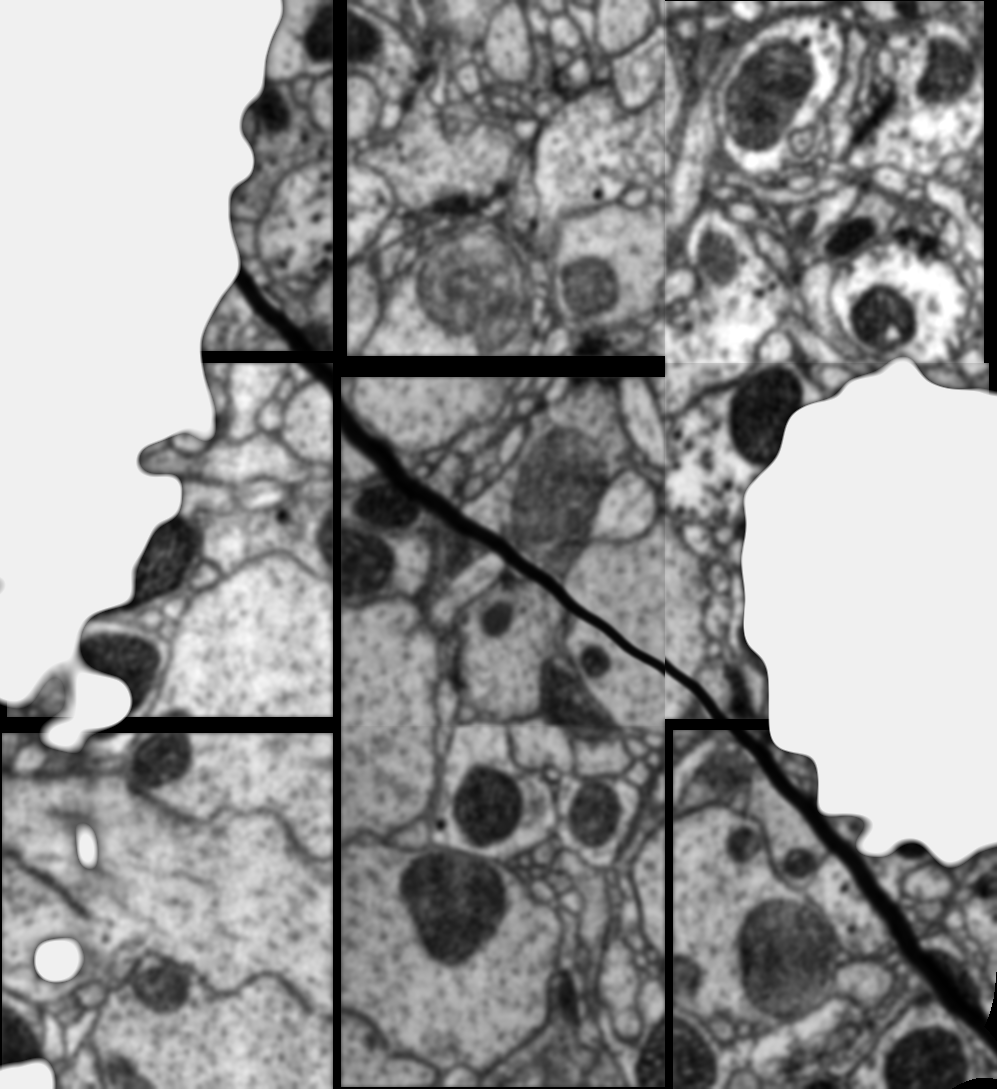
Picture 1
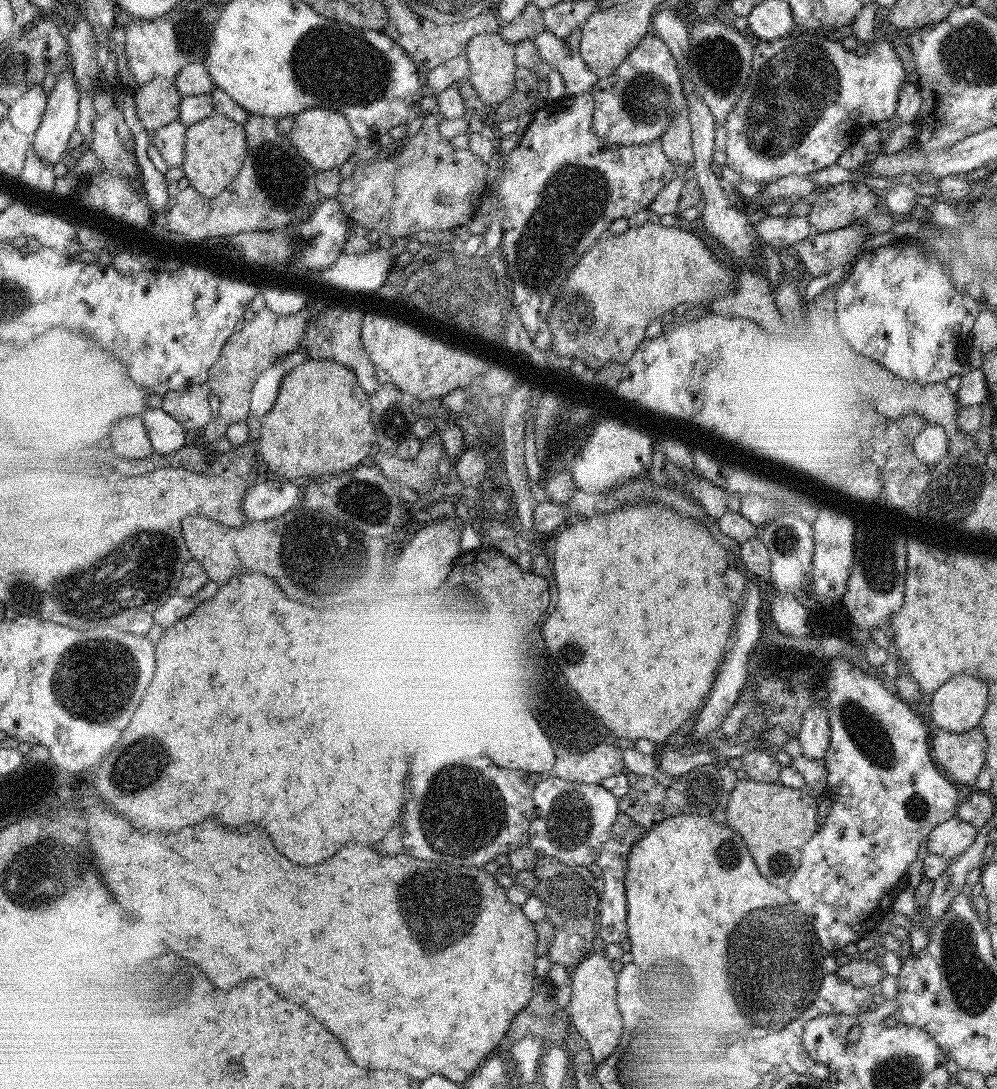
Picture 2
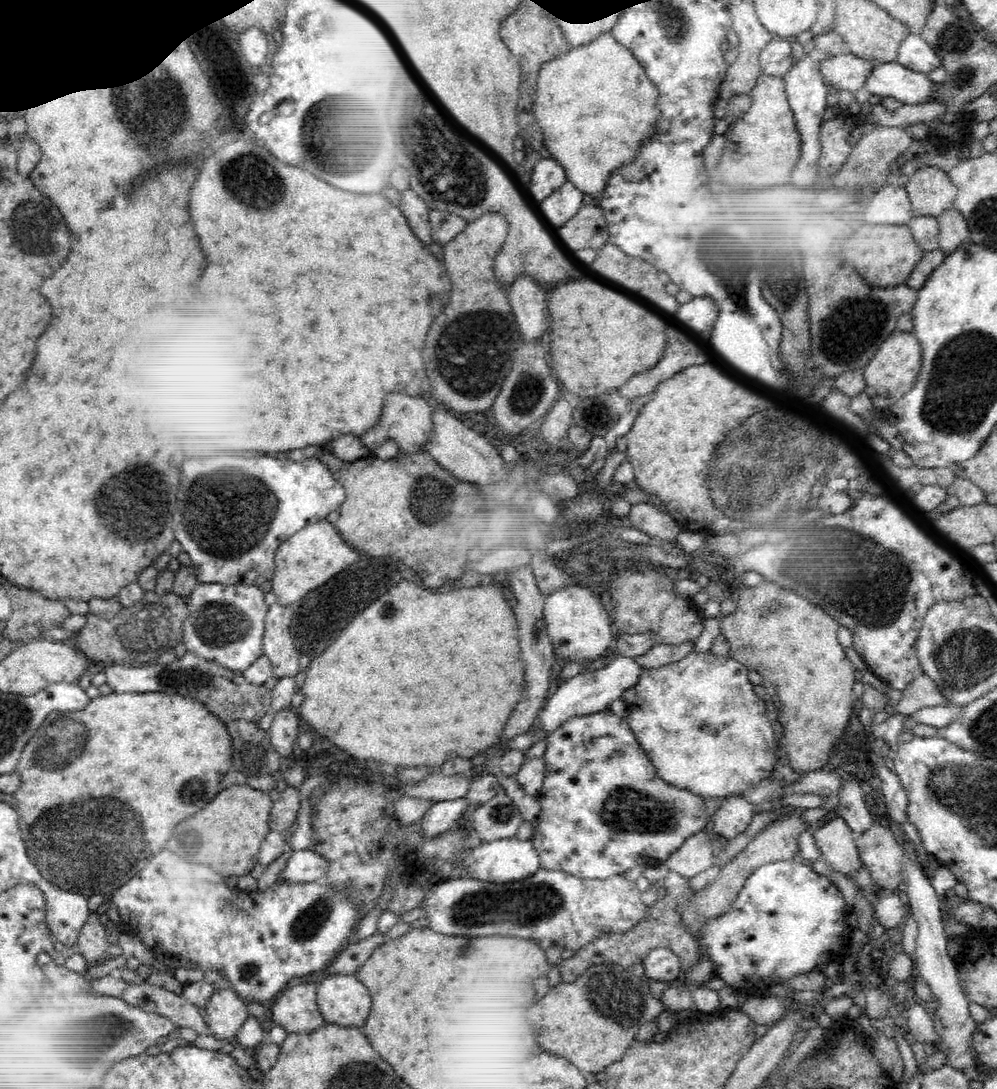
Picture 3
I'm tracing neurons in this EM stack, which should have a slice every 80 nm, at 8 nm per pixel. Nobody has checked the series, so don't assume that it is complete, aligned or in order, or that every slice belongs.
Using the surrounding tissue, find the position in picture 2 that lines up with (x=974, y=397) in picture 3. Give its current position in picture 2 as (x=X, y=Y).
(x=358, y=59)

